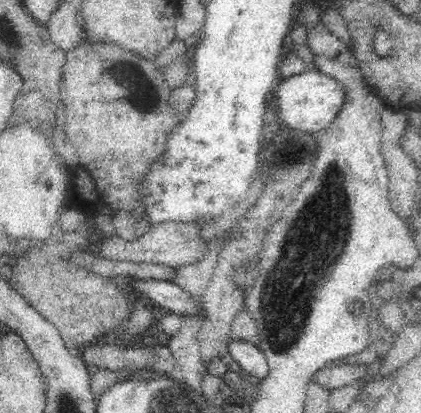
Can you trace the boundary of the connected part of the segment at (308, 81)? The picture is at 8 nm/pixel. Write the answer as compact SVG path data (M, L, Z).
M304 72L288 79L281 79L276 86L276 106L282 126L308 134L320 134L331 126L343 103L342 85L318 72Z

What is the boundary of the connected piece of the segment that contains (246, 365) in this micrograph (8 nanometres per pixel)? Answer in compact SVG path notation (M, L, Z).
M230 340L228 344L234 360L246 371L245 376L254 376L261 383L269 372L268 359L259 347L239 340Z

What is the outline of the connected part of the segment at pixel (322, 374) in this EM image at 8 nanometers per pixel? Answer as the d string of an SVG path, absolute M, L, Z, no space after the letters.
M351 364L330 365L314 373L312 382L332 391L346 385L358 385L362 377L369 375L368 367Z

